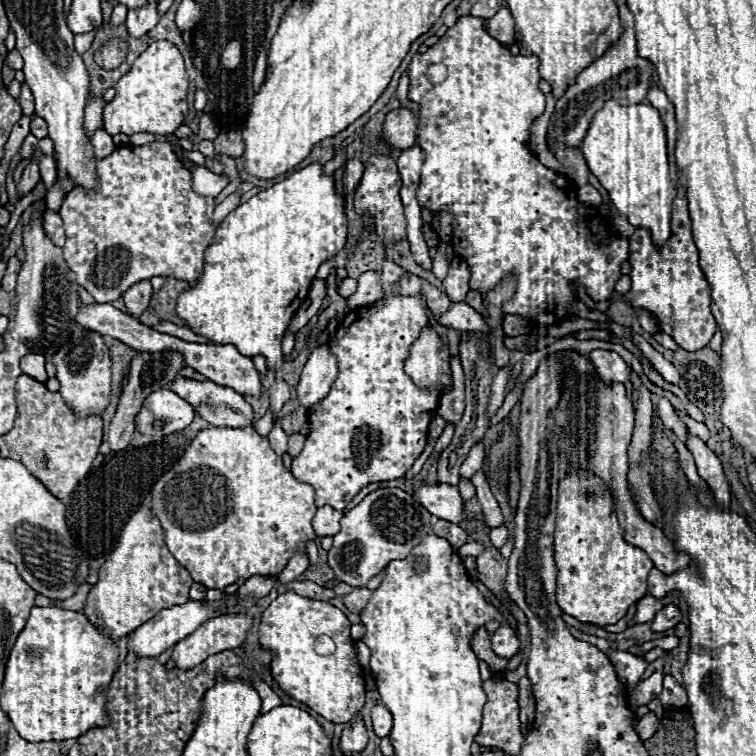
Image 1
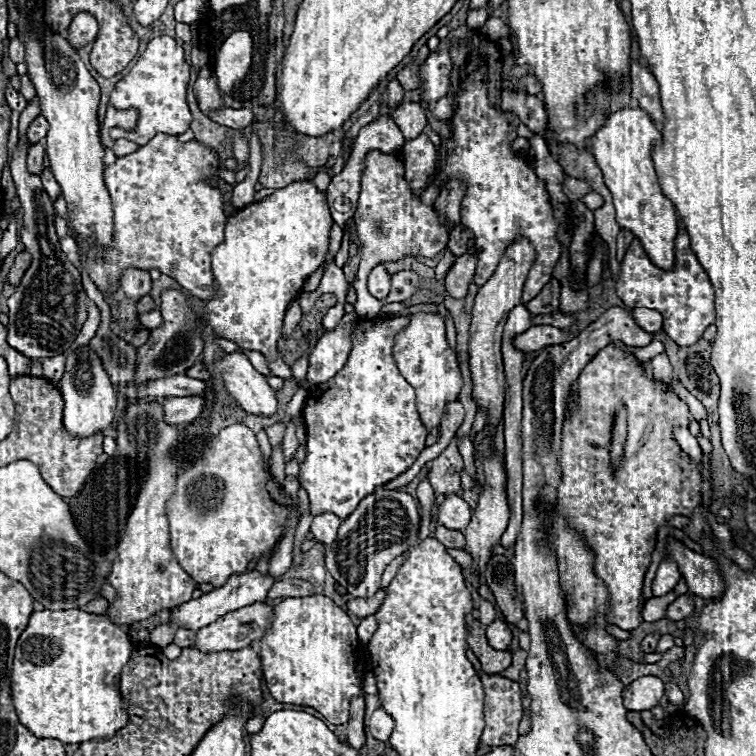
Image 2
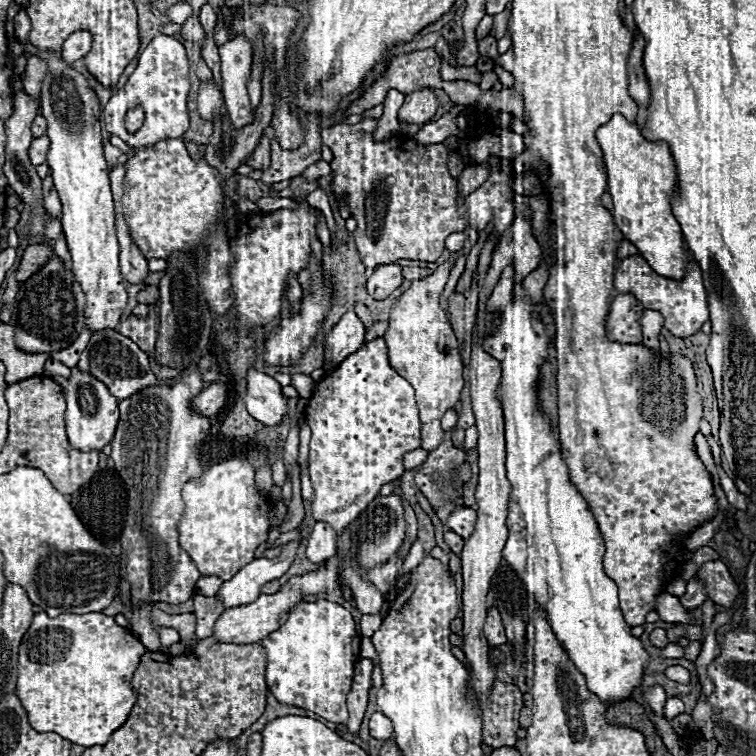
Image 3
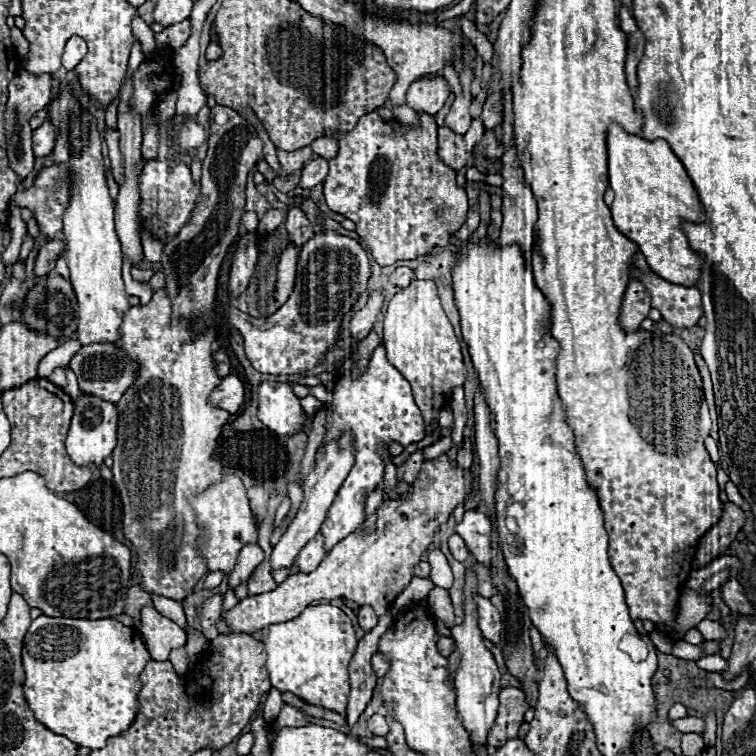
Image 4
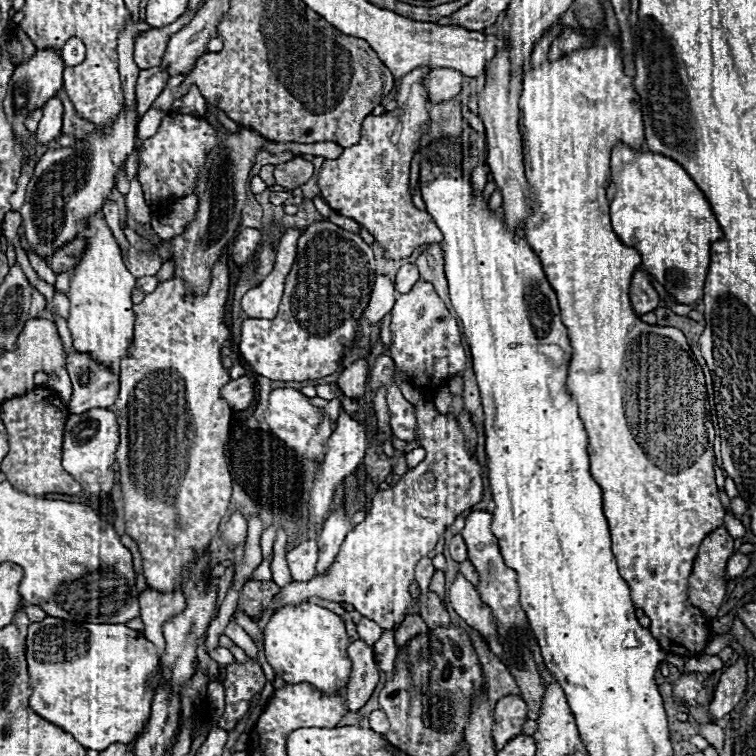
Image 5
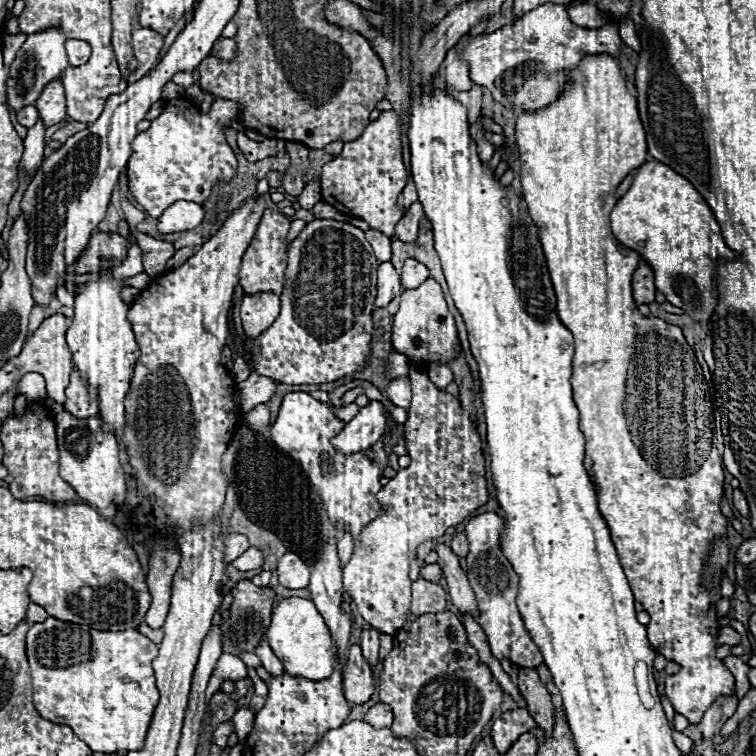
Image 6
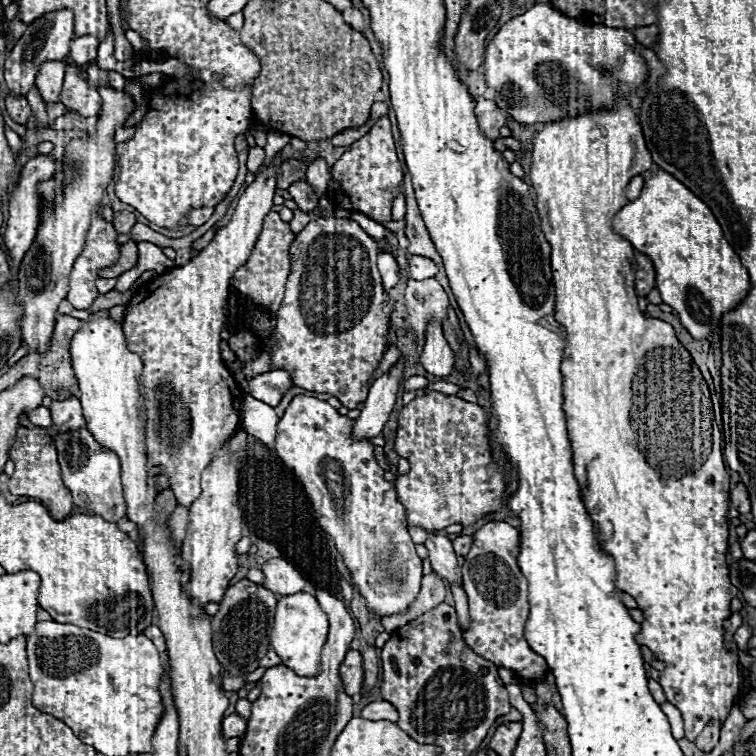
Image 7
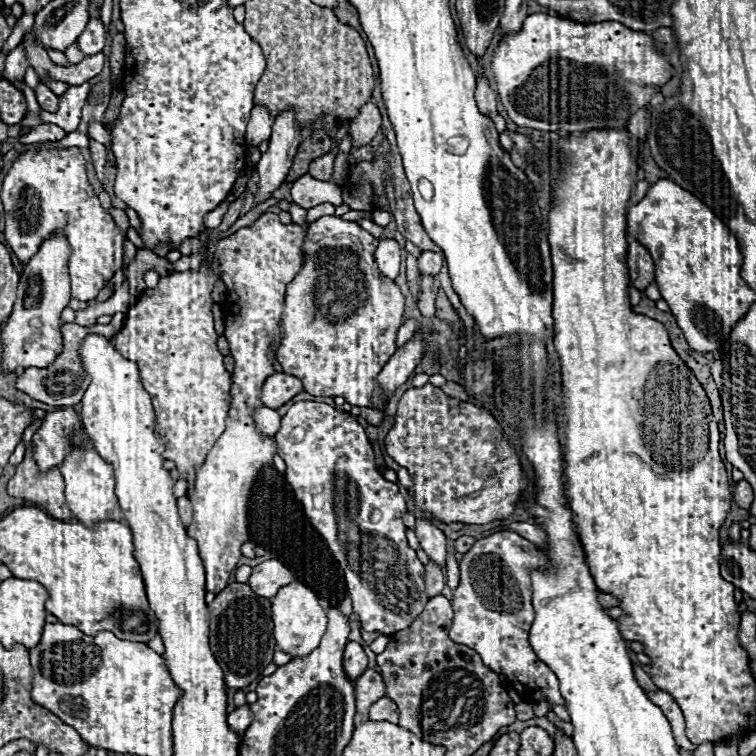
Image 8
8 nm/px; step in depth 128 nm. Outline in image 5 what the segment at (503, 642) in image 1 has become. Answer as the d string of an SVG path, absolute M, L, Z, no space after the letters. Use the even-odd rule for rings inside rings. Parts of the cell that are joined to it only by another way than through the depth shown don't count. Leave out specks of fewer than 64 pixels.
M456 576L448 596L450 596L450 602L452 602L456 614L462 620L466 620L468 626L476 628L486 638L486 642L490 644L492 652L502 656L502 644L498 642L496 622L494 622L492 610L480 600L478 590L466 578Z

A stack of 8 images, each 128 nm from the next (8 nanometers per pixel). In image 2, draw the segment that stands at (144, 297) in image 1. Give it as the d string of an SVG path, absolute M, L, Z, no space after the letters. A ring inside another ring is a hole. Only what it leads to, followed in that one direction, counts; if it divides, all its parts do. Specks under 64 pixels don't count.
M126 270L122 280L120 280L120 288L124 292L126 298L132 298L134 302L138 302L140 298L148 296L150 290L152 290L152 280L150 280L150 274L144 272L144 270Z

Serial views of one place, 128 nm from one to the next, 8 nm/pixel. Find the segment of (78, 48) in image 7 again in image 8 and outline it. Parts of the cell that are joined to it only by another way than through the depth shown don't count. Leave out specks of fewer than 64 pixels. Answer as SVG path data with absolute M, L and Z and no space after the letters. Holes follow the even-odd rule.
M100 18L88 20L84 32L76 40L76 44L78 44L78 48L82 50L84 56L94 56L94 54L102 52L104 42L106 42L106 32L104 32L104 26L102 26Z

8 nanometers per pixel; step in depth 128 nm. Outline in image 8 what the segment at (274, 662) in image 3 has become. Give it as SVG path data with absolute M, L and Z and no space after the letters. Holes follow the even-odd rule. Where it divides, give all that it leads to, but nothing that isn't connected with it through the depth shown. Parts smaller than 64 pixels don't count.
M300 582L280 588L278 594L272 598L272 620L276 646L292 658L308 656L320 644L320 638L326 632L326 612L322 610L316 594Z

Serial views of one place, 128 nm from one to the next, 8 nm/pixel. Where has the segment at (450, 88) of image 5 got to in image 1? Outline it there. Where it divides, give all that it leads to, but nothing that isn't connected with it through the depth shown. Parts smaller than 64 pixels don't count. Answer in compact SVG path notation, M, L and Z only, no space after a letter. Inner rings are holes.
M398 108L388 112L382 128L382 140L390 144L396 150L408 150L416 144L418 128L416 128L416 118L410 110Z

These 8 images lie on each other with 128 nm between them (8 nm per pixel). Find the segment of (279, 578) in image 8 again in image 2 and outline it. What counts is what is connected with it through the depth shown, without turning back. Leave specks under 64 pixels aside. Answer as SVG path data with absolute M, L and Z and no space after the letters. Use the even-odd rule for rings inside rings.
M324 512L324 514L314 516L310 530L318 542L322 542L324 546L330 546L330 542L334 542L334 538L336 538L336 530L338 530L340 522L342 520L336 514Z

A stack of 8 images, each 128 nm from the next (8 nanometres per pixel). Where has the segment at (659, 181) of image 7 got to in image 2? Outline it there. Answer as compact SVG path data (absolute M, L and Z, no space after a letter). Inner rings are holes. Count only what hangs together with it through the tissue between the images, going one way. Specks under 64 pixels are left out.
M622 108L610 114L604 124L592 134L590 150L602 170L604 184L610 188L616 206L616 220L622 228L640 238L650 260L662 268L674 266L674 238L676 238L676 212L674 204L662 194L650 148L662 140L660 130L642 108Z

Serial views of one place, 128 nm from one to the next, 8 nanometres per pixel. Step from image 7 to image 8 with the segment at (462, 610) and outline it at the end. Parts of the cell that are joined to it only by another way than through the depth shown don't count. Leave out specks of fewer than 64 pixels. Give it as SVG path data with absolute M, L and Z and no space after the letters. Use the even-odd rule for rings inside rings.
M450 554L448 564L446 564L446 580L452 590L458 588L458 562L454 560L454 554Z

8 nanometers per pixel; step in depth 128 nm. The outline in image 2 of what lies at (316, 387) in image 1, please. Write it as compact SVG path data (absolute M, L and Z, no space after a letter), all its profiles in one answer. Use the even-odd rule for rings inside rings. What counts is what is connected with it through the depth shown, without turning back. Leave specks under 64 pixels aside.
M356 312L344 314L338 328L332 332L326 332L316 348L310 354L310 366L306 374L306 388L320 386L324 382L330 382L346 364L346 358L352 350L350 332L354 328L354 322L358 320Z

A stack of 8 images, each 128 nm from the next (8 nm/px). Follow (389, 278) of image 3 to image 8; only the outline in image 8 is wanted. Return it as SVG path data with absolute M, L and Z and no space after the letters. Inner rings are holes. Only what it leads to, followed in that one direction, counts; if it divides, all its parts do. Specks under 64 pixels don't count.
M422 252L418 256L418 272L422 276L436 276L440 272L444 264L444 256L442 254L430 254L430 252Z

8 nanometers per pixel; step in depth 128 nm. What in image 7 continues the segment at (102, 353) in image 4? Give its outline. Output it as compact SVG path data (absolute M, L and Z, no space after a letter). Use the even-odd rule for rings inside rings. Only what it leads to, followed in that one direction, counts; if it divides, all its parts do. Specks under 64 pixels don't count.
M68 396L66 400L54 400L52 402L52 428L48 428L48 434L54 438L58 430L78 430L86 424L82 416L82 406L76 396Z

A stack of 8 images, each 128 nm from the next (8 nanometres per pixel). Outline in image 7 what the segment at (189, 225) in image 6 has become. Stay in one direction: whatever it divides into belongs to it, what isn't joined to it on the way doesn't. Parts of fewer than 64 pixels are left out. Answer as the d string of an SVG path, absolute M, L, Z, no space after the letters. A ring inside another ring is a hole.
M192 208L186 214L186 222L190 226L200 226L200 224L204 224L212 216L212 212L214 212L212 208Z

